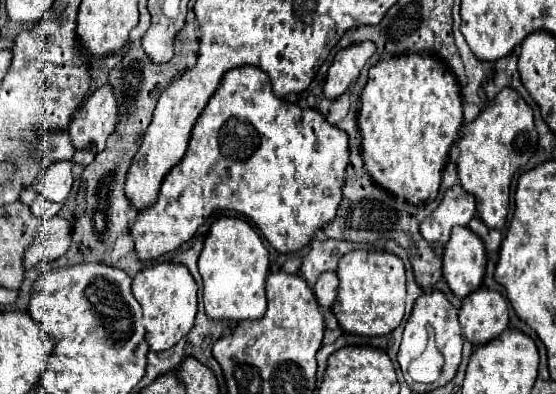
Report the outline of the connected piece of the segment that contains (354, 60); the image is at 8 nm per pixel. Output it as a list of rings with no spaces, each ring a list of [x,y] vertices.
[[[360,42],[340,50],[328,68],[324,96],[330,100],[342,96],[348,90],[348,86],[360,76],[360,70],[364,68],[364,64],[374,52],[376,46],[372,46],[372,42]]]

